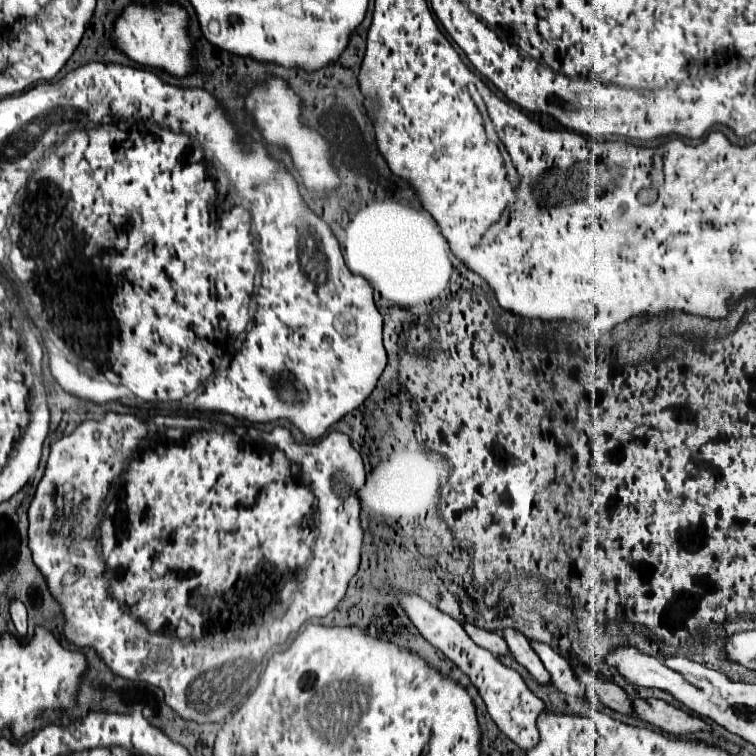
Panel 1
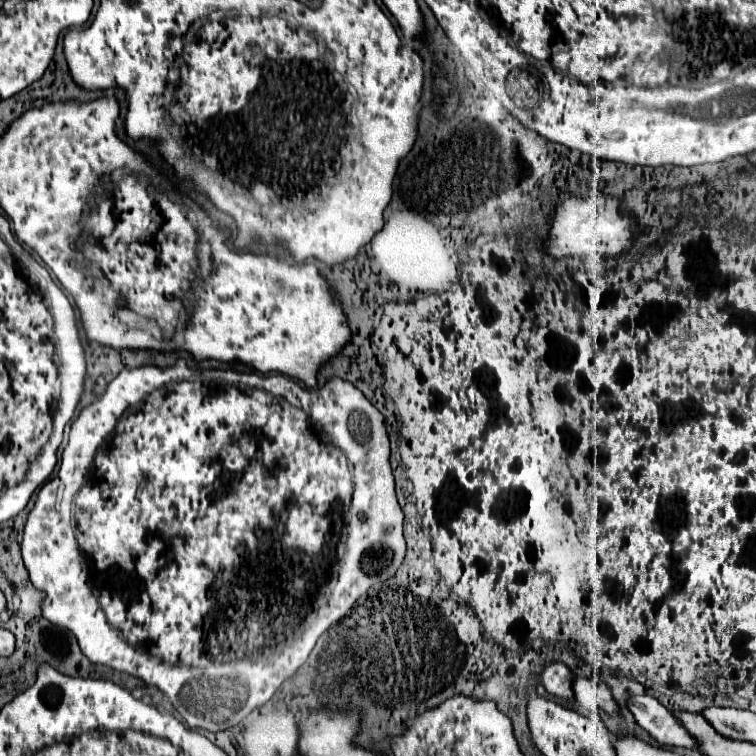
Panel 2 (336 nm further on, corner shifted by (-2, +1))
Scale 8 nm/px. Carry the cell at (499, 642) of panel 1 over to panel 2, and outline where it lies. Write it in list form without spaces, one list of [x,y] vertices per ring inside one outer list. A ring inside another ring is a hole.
[[[551,663],[541,673],[539,679],[543,681],[545,689],[561,699],[575,701],[573,697],[573,673],[563,663]]]

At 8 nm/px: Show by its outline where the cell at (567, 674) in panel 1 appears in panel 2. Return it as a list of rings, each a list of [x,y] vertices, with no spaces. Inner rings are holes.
[[[651,695],[631,697],[627,707],[635,715],[635,721],[661,745],[701,751],[695,737],[689,735],[689,731],[681,725],[681,721],[677,721],[675,713],[663,707],[655,697]]]

